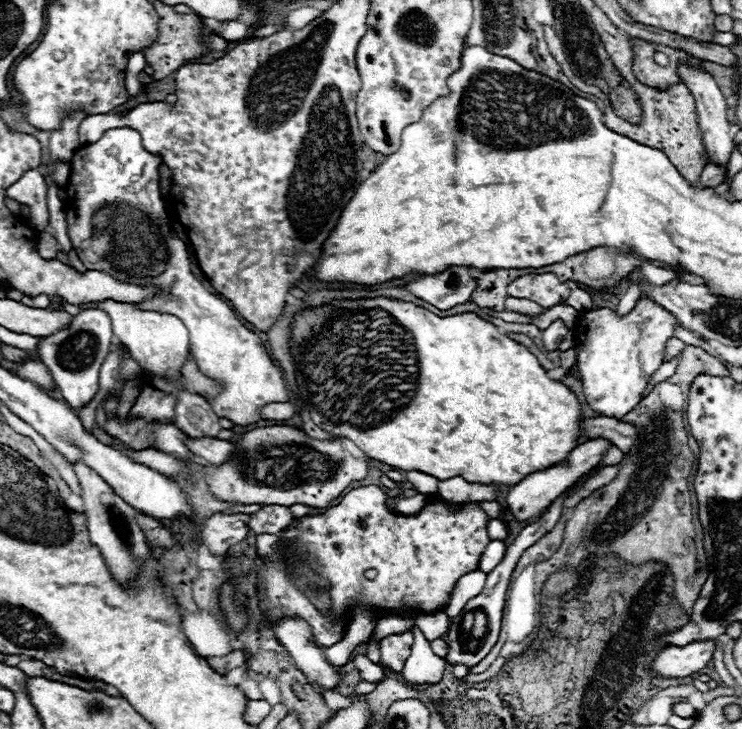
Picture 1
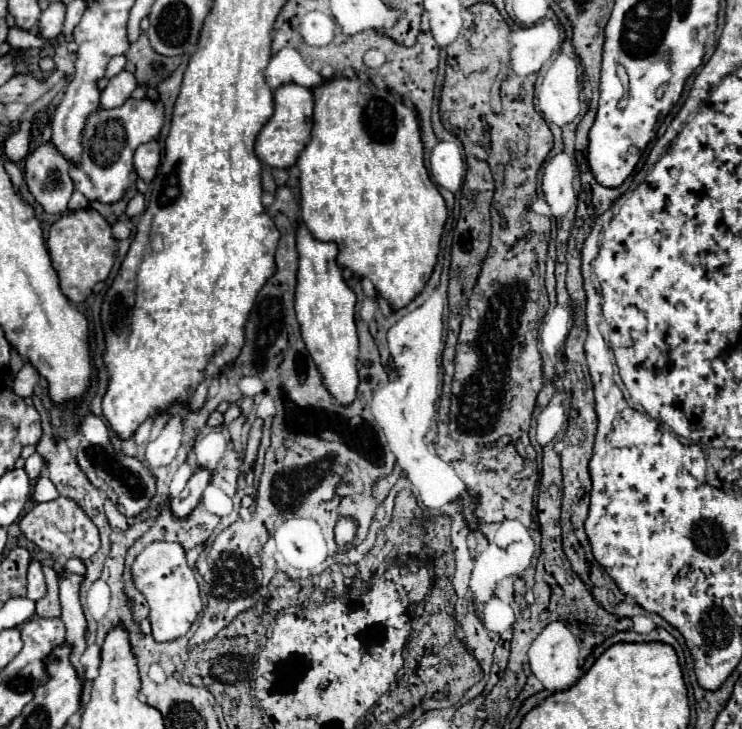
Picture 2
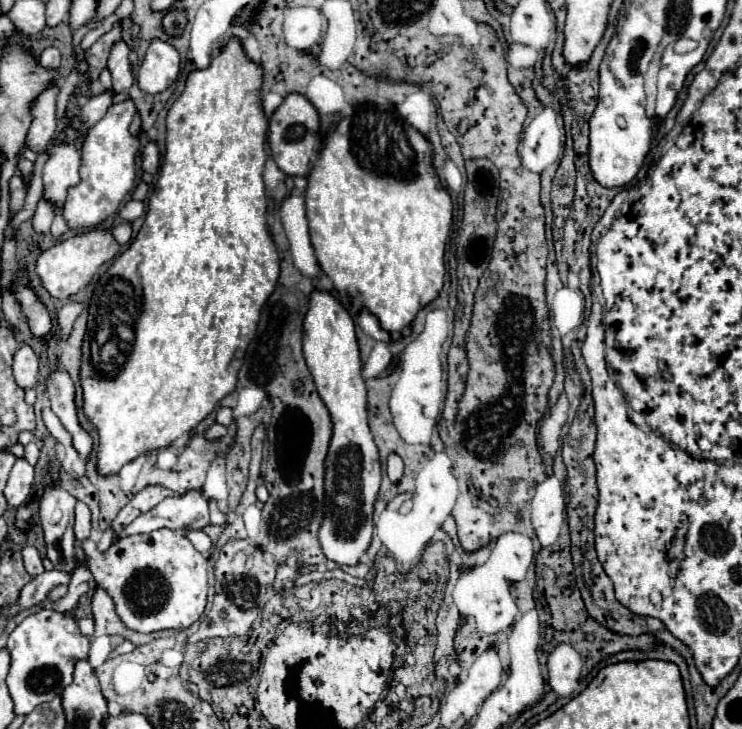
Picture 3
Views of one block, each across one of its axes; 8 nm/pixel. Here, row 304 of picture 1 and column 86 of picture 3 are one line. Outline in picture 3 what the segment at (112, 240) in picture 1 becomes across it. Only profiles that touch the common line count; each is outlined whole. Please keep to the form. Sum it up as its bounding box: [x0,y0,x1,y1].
[62,100,140,230]

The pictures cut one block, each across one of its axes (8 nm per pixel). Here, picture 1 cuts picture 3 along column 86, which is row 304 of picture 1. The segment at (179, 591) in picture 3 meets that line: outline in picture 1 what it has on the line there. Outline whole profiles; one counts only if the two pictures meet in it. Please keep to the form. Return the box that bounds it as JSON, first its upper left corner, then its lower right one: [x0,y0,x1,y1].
[508,272,564,308]

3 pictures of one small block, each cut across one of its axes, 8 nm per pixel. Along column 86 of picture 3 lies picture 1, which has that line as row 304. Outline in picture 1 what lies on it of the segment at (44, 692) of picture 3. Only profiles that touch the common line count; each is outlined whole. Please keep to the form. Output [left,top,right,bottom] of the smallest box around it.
[576,298,676,420]

